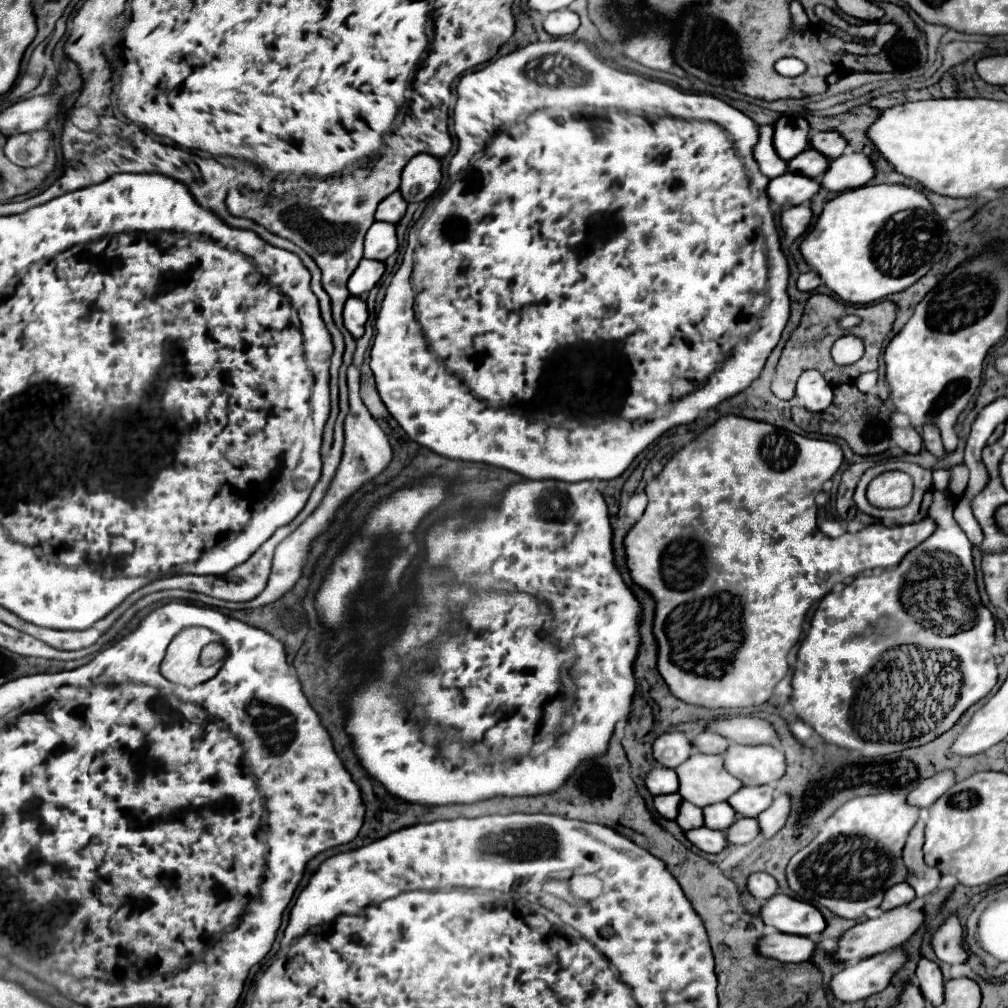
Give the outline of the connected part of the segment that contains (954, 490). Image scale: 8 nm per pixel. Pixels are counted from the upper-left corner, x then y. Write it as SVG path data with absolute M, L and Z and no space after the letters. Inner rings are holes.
M964 465L958 467L950 467L950 485L948 485L948 493L960 497L966 489L968 483L968 469Z

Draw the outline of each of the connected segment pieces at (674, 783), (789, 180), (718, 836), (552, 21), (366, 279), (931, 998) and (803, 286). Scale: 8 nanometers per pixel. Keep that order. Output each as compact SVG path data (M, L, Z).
M656 767L646 777L646 787L652 795L668 795L678 791L678 775L674 769Z
M784 173L772 179L768 185L768 197L784 207L810 201L818 191L820 191L820 183L816 179L796 173Z
M700 827L696 831L686 831L690 843L694 843L704 853L720 853L726 849L726 835L722 831L714 831L708 827Z
M558 9L546 15L544 19L544 29L552 35L552 37L566 37L572 35L580 25L580 19L574 11L570 9Z
M362 259L356 267L356 271L352 273L352 279L348 281L348 291L352 291L352 295L360 297L366 295L384 275L384 263L376 261L376 259Z
M922 957L916 967L916 979L918 979L924 999L932 1007L940 1007L944 1003L944 979L942 979L938 965L934 961L928 961L926 957Z
M808 271L798 277L798 289L800 291L814 291L818 285L822 285L822 279L816 271Z

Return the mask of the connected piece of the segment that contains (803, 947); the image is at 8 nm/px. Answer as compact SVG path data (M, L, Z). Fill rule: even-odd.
M772 931L764 939L760 939L758 951L760 955L778 959L782 963L802 963L810 961L810 957L814 955L816 939Z

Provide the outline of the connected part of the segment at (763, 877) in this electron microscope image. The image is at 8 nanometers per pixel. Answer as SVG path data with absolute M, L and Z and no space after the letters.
M752 873L748 877L748 889L756 897L756 901L764 903L778 893L778 881L768 873Z

